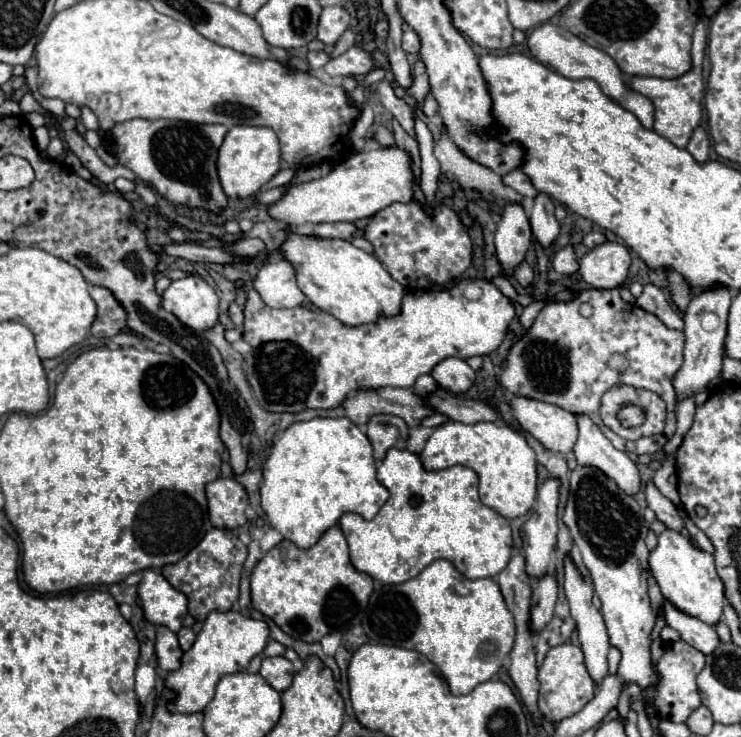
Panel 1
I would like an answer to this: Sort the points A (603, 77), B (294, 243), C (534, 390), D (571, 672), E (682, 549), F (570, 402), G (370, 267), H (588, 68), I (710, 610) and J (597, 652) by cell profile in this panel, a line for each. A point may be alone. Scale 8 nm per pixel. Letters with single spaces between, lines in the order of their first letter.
A H
B G
C F
D
E I
J

